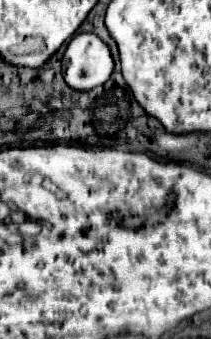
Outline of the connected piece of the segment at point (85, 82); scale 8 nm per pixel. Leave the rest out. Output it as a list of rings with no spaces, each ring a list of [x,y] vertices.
[[[93,32],[75,34],[63,52],[63,78],[73,90],[91,90],[109,80],[113,56],[109,46]]]

